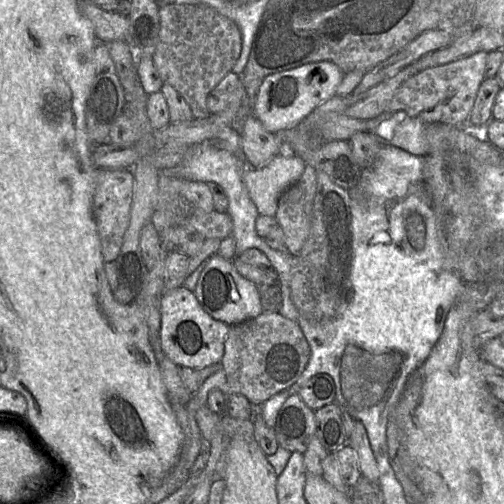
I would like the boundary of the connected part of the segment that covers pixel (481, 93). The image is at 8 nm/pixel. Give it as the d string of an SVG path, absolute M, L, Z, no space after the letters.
M496 77L484 79L477 92L468 118L468 125L474 130L483 130L492 118L492 107L501 84Z

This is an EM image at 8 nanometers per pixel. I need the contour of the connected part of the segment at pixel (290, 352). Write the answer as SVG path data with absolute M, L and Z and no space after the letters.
M263 312L253 319L229 327L221 360L227 382L222 392L226 397L233 393L242 394L254 407L260 407L273 395L294 385L307 366L309 358L310 346L299 325L279 313Z

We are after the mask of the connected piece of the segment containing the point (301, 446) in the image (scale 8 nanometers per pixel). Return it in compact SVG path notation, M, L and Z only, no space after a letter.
M292 394L280 408L274 430L280 446L305 453L316 433L315 411L298 394Z

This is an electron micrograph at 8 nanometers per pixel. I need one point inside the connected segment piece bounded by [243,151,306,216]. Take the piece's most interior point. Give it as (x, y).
(265, 185)

